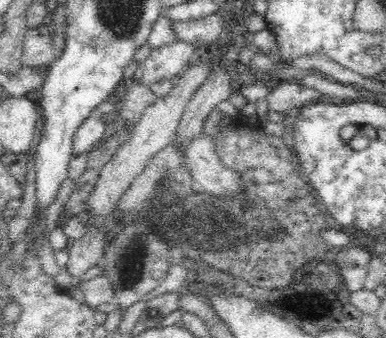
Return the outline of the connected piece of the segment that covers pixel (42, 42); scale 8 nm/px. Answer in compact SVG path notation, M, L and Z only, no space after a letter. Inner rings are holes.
M46 25L40 27L28 27L22 41L24 67L38 67L38 65L52 65L54 59L58 59L52 51L52 37Z

